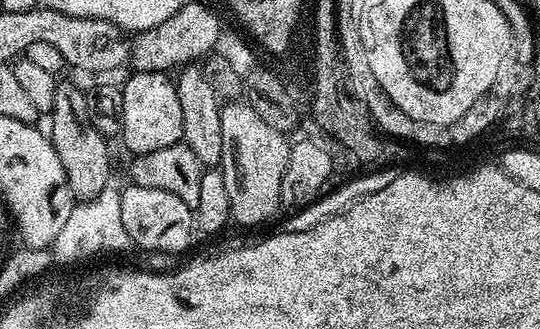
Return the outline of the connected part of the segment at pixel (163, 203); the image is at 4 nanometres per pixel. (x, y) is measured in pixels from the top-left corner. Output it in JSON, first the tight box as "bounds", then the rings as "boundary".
{"bounds":[121,183,194,253],"boundary":[[[147,183],[127,185],[121,191],[122,224],[136,248],[145,248],[145,253],[184,252],[194,233],[193,209],[182,202],[182,198],[174,198],[174,194],[166,194],[166,190],[150,190]]]}

